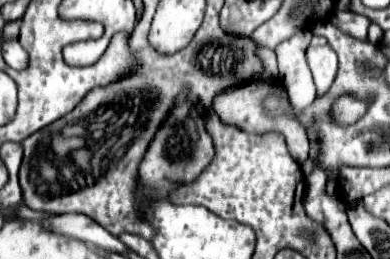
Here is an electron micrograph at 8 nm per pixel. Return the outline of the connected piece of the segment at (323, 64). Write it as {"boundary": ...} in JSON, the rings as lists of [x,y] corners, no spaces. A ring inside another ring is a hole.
{"boundary":[[[328,45],[312,47],[306,51],[306,59],[313,76],[317,95],[325,95],[335,81],[338,70],[338,56]]]}

